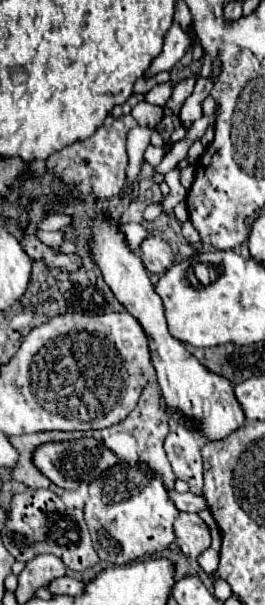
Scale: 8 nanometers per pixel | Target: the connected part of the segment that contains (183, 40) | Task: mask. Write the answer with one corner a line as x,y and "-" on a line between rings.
173,23
165,35
163,51
151,61
151,67
147,67
145,79
155,77
161,71
169,71
189,49
191,49
191,33
185,33
177,23

